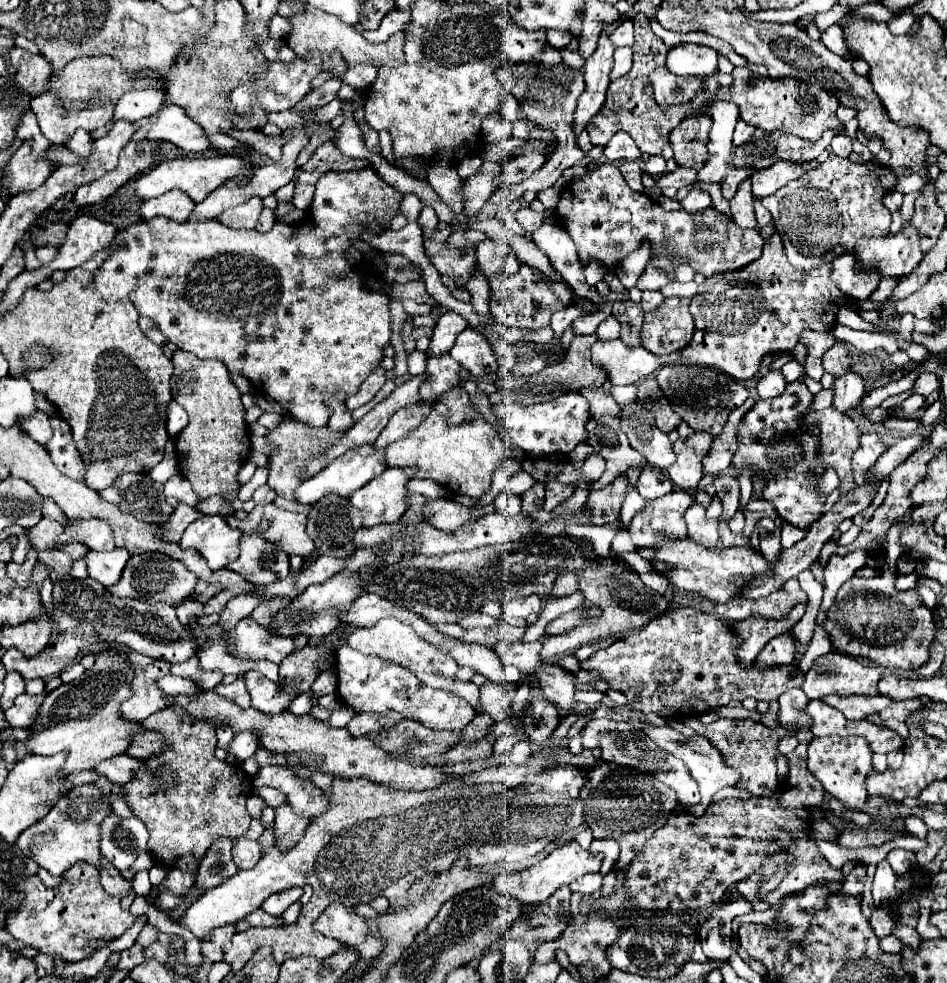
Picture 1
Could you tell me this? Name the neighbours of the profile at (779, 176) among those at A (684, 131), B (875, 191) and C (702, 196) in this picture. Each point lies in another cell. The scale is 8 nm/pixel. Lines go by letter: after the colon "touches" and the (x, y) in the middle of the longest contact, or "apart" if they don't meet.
A: apart
B: touches (782, 187)
C: apart

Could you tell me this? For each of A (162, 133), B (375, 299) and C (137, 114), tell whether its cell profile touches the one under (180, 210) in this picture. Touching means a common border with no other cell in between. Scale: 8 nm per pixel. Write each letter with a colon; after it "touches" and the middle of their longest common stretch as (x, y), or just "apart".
A: apart
B: touches (165, 216)
C: apart

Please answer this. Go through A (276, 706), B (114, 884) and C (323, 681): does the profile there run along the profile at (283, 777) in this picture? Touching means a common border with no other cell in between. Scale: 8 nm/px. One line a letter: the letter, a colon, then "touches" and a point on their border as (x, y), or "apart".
A: apart
B: apart
C: apart

